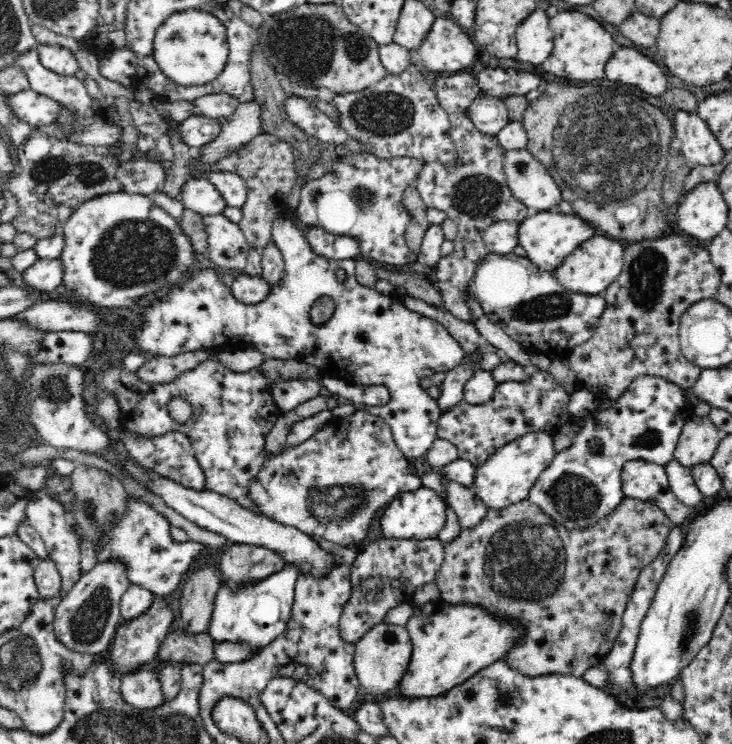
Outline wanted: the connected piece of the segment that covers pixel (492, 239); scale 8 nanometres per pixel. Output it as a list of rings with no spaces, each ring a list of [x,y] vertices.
[[[496,221],[484,231],[483,241],[490,253],[505,255],[514,252],[519,245],[519,223],[516,221]]]

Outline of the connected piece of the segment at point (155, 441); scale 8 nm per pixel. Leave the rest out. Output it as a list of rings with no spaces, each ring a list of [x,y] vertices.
[[[123,421],[120,422],[120,426],[117,428],[119,438],[129,452],[129,456],[131,456],[138,464],[141,464],[144,468],[149,468],[149,470],[153,470],[170,480],[175,480],[186,488],[192,488],[198,491],[204,490],[206,484],[205,472],[200,466],[198,459],[195,457],[192,445],[186,435],[182,435],[180,432],[167,432],[162,436],[142,436],[137,432],[132,432],[131,430],[127,430],[124,426],[121,426],[122,422]]]

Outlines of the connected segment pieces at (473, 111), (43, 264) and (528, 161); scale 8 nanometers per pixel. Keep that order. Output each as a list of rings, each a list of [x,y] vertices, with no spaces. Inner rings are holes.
[[[489,92],[481,94],[470,102],[468,116],[472,119],[476,130],[485,135],[495,135],[506,126],[509,120],[508,109],[505,103]]]
[[[39,258],[23,273],[26,285],[36,292],[49,293],[63,284],[66,267],[61,258]]]
[[[506,148],[502,154],[502,175],[506,187],[515,199],[525,204],[531,212],[548,211],[558,202],[562,202],[561,189],[546,167],[534,157],[527,148]]]

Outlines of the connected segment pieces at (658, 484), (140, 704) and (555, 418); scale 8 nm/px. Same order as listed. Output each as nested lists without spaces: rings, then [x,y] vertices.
[[[636,459],[625,462],[621,481],[626,497],[656,505],[676,526],[683,527],[698,512],[695,507],[678,501],[670,490],[664,467],[654,461]]]
[[[141,668],[123,675],[121,693],[122,698],[136,708],[156,708],[166,701],[158,673]]]
[[[529,371],[526,380],[508,380],[497,383],[491,400],[483,404],[467,404],[463,401],[442,411],[437,422],[437,438],[450,441],[459,450],[459,458],[480,466],[501,446],[529,432],[556,432],[564,423],[573,419],[568,406],[571,393],[549,372]]]

